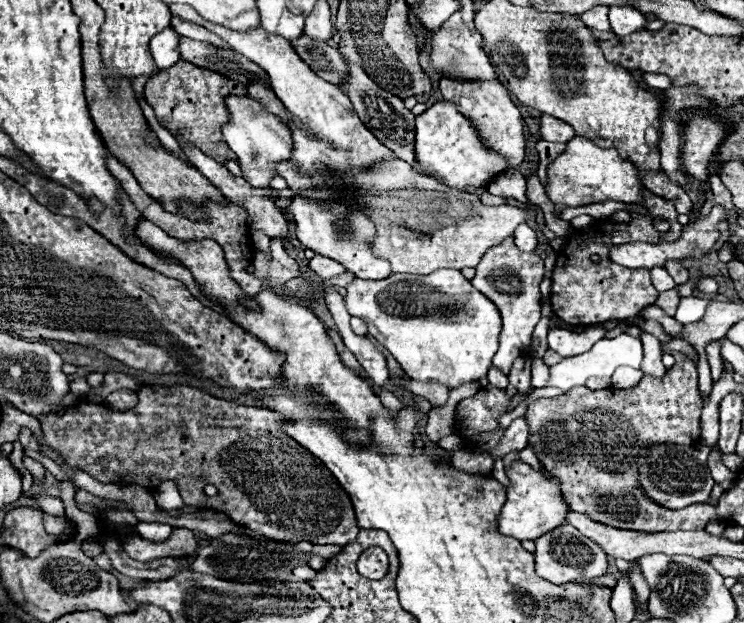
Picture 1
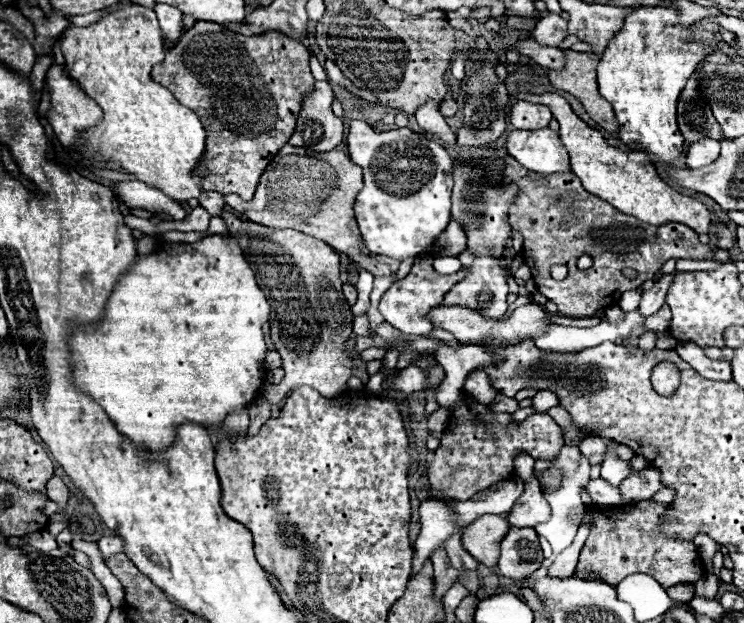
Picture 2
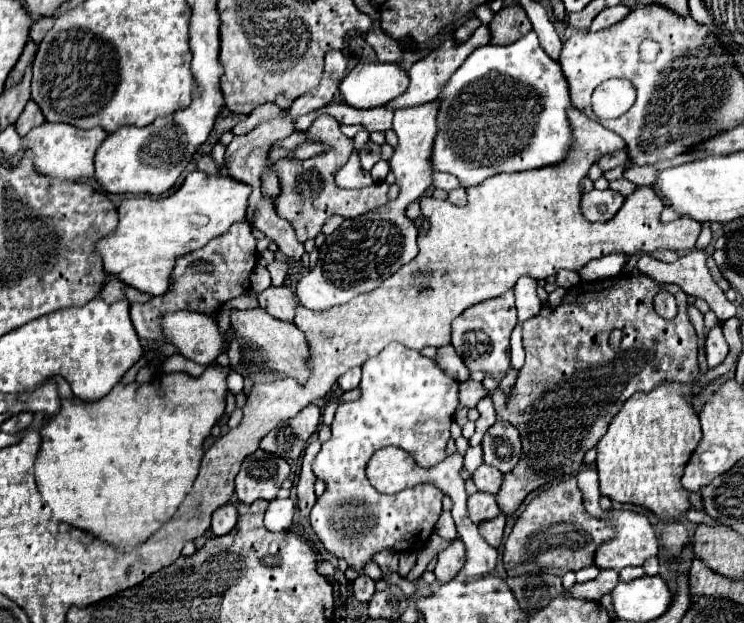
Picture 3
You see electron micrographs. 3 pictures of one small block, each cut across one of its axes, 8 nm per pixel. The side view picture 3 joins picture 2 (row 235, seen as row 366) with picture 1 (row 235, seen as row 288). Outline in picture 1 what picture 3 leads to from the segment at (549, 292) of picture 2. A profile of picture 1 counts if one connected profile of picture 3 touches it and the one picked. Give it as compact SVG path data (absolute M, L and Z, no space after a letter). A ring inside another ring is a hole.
M642 190L642 202L648 210L648 214L630 214L630 222L610 222L610 220L596 220L588 228L574 230L566 244L558 250L556 266L552 270L552 312L572 326L594 326L608 320L626 320L638 316L646 306L654 304L658 298L658 292L650 284L650 272L648 270L630 270L614 264L608 258L608 248L632 242L632 240L644 240L650 244L656 244L658 240L678 240L682 236L684 226L676 220L678 212L674 210L674 204L670 200L654 196L650 190ZM654 218L664 218L672 224L672 230L666 234L660 234L652 228ZM598 254L600 264L592 264L590 256Z

